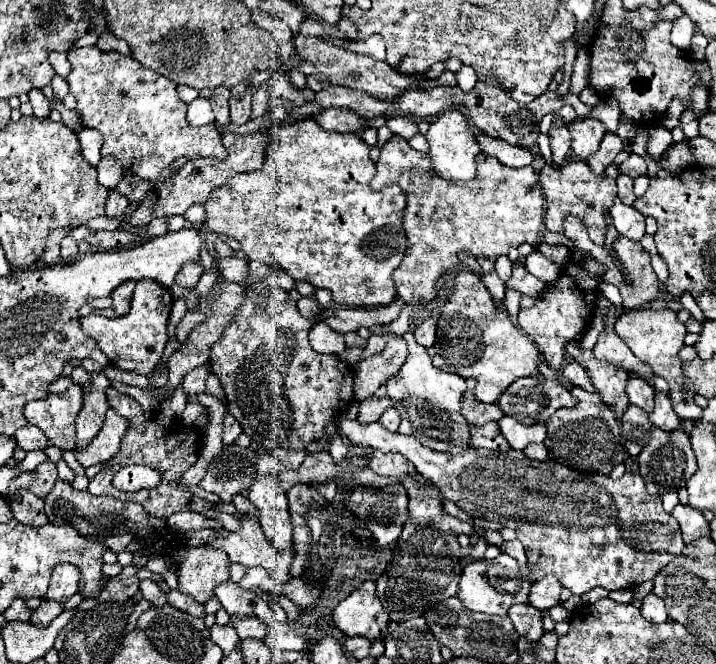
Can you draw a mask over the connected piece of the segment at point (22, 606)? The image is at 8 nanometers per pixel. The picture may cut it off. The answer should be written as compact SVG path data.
M16 598L2 616L6 620L22 620L22 622L28 622L30 620L30 614L32 614L32 610L26 606L26 600L24 598Z

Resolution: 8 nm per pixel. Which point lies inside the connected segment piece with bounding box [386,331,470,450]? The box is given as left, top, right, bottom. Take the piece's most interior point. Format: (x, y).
(428, 399)

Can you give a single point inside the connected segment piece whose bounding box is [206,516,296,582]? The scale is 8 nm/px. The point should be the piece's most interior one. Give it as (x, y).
(249, 547)

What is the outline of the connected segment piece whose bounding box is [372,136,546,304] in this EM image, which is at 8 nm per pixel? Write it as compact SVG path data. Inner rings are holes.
M392 136L382 146L380 160L376 162L376 176L372 178L372 188L378 190L380 184L398 184L402 188L402 192L406 194L406 212L404 212L402 224L404 224L404 232L408 238L408 246L406 246L402 264L392 274L398 296L404 302L414 304L420 298L430 302L436 296L436 292L434 292L436 280L440 278L440 274L444 274L446 270L450 270L458 264L460 250L472 252L474 258L486 256L490 262L494 262L498 256L508 254L510 248L518 248L522 244L530 244L532 248L536 248L542 242L542 236L546 230L546 226L544 226L546 198L544 198L544 192L538 182L538 172L532 166L526 166L520 170L504 166L500 160L496 160L494 156L488 156L484 152L478 154L476 164L478 164L478 174L474 180L450 182L450 180L442 180L436 174L432 174L434 170L430 166L428 154L412 150L408 146L406 138Z

